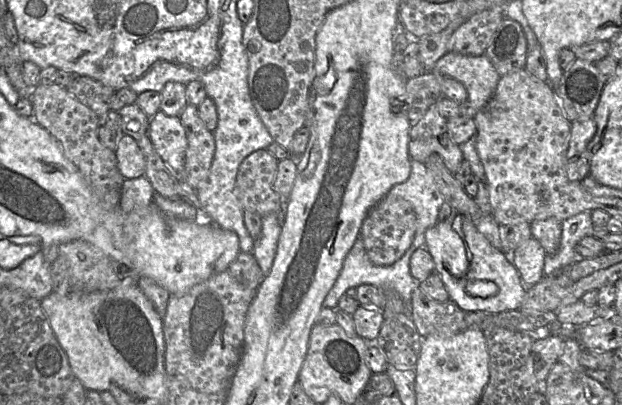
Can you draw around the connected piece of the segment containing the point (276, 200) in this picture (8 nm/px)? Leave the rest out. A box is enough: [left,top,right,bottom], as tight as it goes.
[234,149,285,217]

